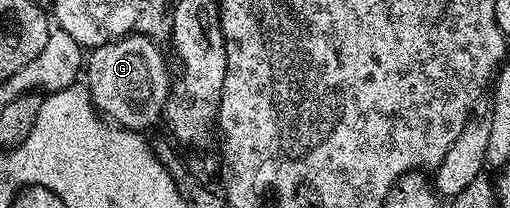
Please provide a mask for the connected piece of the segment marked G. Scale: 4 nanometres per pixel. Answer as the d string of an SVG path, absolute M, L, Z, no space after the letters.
M125 35L111 43L105 43L93 48L84 63L84 83L90 92L90 102L94 104L95 111L103 119L128 131L145 132L154 122L163 118L166 110L166 99L172 90L172 78L166 68L166 59L157 42L149 39L147 35Z

